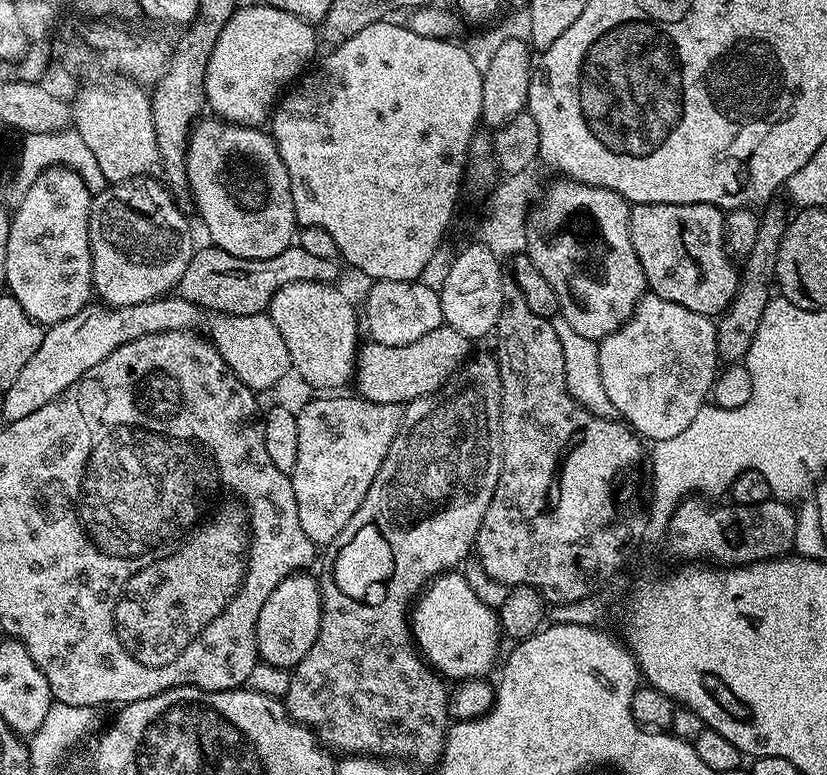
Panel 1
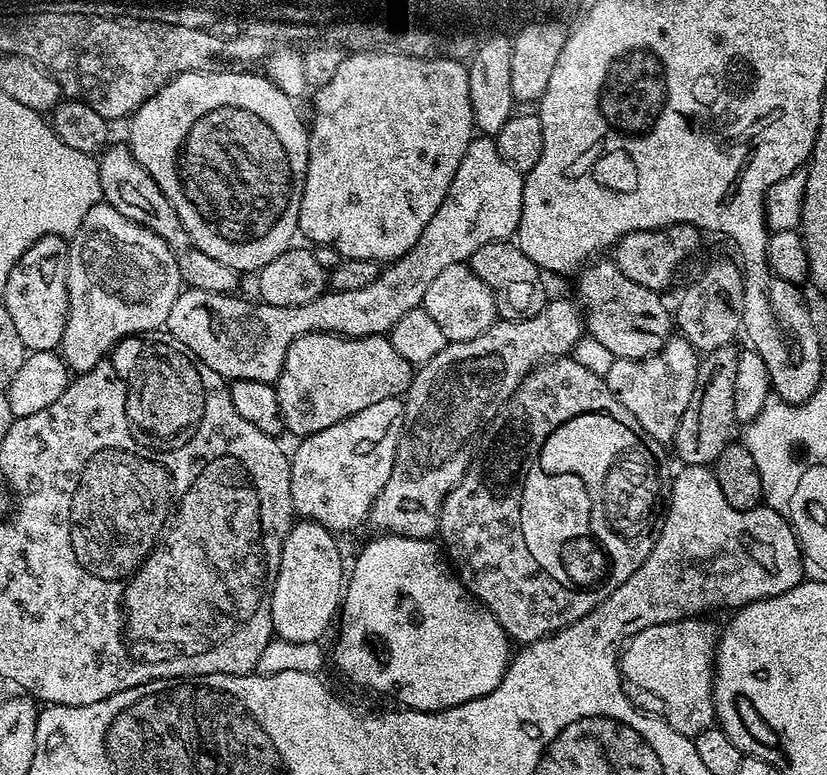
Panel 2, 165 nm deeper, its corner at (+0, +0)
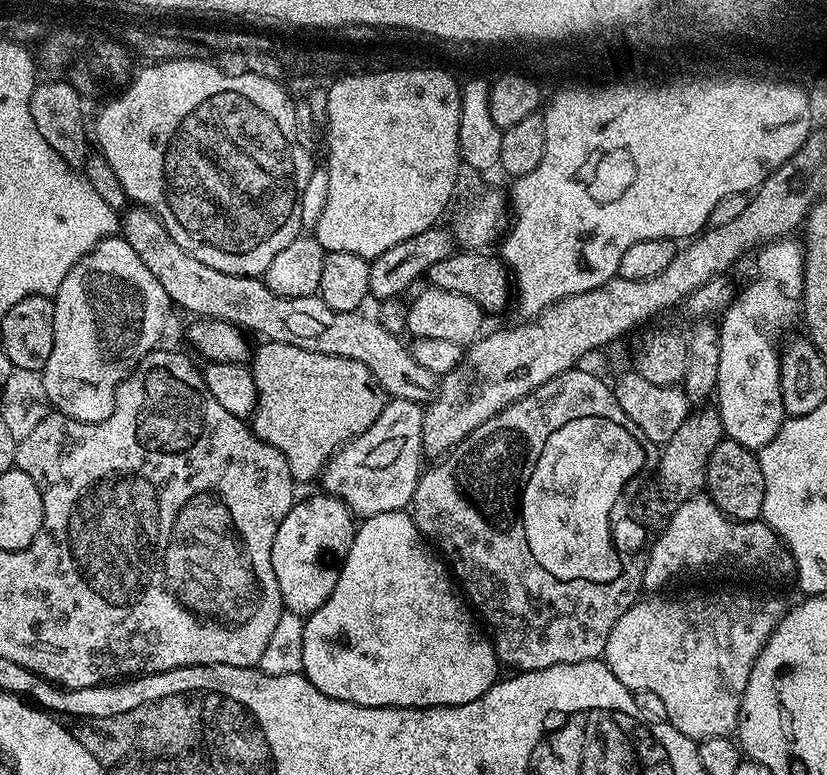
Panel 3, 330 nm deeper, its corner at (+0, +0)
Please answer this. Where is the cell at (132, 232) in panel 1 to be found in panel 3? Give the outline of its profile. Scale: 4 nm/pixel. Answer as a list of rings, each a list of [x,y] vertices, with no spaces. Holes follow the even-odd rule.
[[[123,235],[107,236],[104,240],[98,241],[72,267],[70,274],[66,274],[66,278],[62,278],[62,282],[58,286],[54,297],[54,350],[50,350],[50,358],[46,362],[42,373],[44,379],[43,392],[48,396],[49,405],[63,416],[74,418],[78,422],[97,424],[106,418],[110,418],[110,414],[114,410],[116,387],[140,365],[140,360],[147,352],[153,351],[159,345],[156,343],[159,342],[160,335],[163,334],[164,327],[168,324],[168,308],[170,309],[170,301],[166,290],[162,290],[162,282],[158,282],[158,278],[154,278],[154,274],[150,274],[150,270],[146,270],[145,264],[142,263],[142,258],[138,258],[138,254],[134,254],[134,249],[130,247],[130,242],[126,242]]]

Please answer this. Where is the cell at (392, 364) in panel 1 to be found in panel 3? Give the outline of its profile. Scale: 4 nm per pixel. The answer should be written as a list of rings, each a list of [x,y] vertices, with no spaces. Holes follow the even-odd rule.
[[[273,340],[261,343],[261,348],[255,349],[254,355],[250,360],[250,367],[254,374],[254,382],[256,383],[256,411],[250,417],[250,427],[259,440],[266,442],[270,446],[274,446],[288,460],[290,466],[290,474],[293,481],[312,480],[321,475],[325,464],[331,460],[335,452],[340,451],[349,440],[353,440],[358,434],[362,434],[370,426],[374,426],[374,422],[378,418],[378,414],[382,414],[386,403],[386,393],[381,384],[374,378],[374,374],[366,366],[362,366],[362,362],[354,362],[345,356],[331,356],[330,354],[322,354],[314,350],[302,350],[298,346],[290,346],[282,342],[274,342]]]

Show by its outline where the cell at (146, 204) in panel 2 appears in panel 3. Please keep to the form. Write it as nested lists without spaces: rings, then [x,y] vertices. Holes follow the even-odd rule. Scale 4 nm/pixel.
[[[129,207],[122,216],[122,235],[126,242],[130,242],[134,254],[138,254],[138,258],[142,258],[146,270],[150,270],[150,274],[154,274],[154,278],[158,278],[158,282],[162,282],[162,290],[166,290],[169,301],[175,307],[177,304],[178,307],[193,312],[191,314],[193,317],[225,320],[249,333],[257,332],[258,335],[264,336],[260,338],[265,341],[273,340],[290,346],[298,346],[302,350],[314,350],[331,356],[345,356],[354,362],[362,362],[362,366],[369,368],[376,381],[383,386],[385,393],[398,400],[413,400],[415,404],[424,406],[436,395],[437,376],[430,374],[430,370],[426,370],[418,362],[414,362],[409,345],[403,344],[397,333],[383,328],[379,319],[372,317],[371,320],[370,317],[363,316],[363,311],[360,310],[339,312],[331,309],[318,294],[306,298],[286,298],[274,294],[274,290],[265,286],[263,279],[254,276],[222,274],[222,270],[214,270],[210,266],[206,266],[206,262],[198,262],[198,258],[186,254],[186,250],[182,250],[182,246],[178,246],[178,242],[174,242],[174,238],[170,238],[166,226],[162,226],[160,219],[149,208]]]

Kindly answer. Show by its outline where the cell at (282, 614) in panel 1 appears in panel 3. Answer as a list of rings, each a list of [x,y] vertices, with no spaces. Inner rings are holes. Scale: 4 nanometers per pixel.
[[[319,495],[293,503],[278,526],[278,534],[274,534],[272,547],[274,578],[278,578],[285,609],[305,618],[330,598],[340,577],[338,565],[347,556],[358,527],[346,502],[337,496]]]

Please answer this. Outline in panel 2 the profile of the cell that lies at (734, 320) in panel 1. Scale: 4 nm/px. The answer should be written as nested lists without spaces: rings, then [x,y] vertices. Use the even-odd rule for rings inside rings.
[[[735,343],[718,346],[718,350],[703,353],[698,378],[694,386],[692,407],[682,418],[676,431],[674,447],[681,465],[703,464],[715,465],[718,454],[733,443],[738,427],[734,414],[734,381],[738,375],[738,360],[741,349]]]

